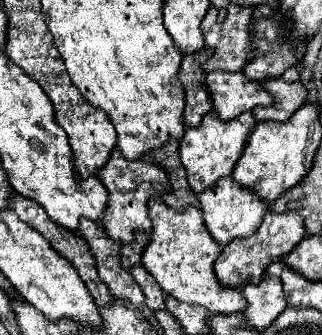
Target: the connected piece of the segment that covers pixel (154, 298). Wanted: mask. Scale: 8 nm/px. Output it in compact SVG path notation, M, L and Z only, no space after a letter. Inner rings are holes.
M136 264L130 268L132 278L136 278L138 286L142 288L144 296L146 296L146 306L150 310L164 310L164 292L162 288L156 284L156 280L142 268L142 264Z

